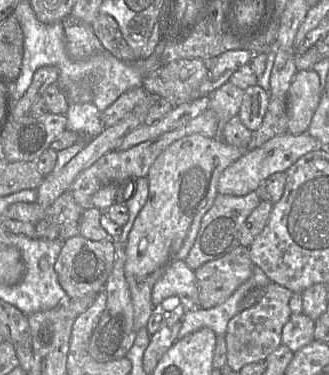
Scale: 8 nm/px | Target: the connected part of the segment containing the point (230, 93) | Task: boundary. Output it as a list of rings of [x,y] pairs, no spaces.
[[[227,81],[214,90],[210,96],[207,109],[212,110],[217,117],[217,132],[214,138],[223,140],[222,133],[226,123],[239,112],[244,90]]]

